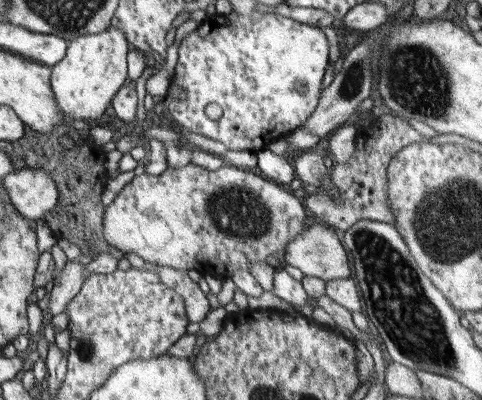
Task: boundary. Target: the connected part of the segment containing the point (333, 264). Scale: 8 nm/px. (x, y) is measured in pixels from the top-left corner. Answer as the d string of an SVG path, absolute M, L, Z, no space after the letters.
M326 224L307 226L305 232L288 243L283 265L290 264L294 268L299 268L305 276L312 276L325 281L348 278L352 271L350 271L350 264L348 263L348 252L341 243L341 239L341 233Z

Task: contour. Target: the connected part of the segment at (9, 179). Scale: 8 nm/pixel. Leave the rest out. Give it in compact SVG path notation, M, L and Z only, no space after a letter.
M20 170L3 178L13 205L33 221L45 216L58 204L58 186L44 170Z

